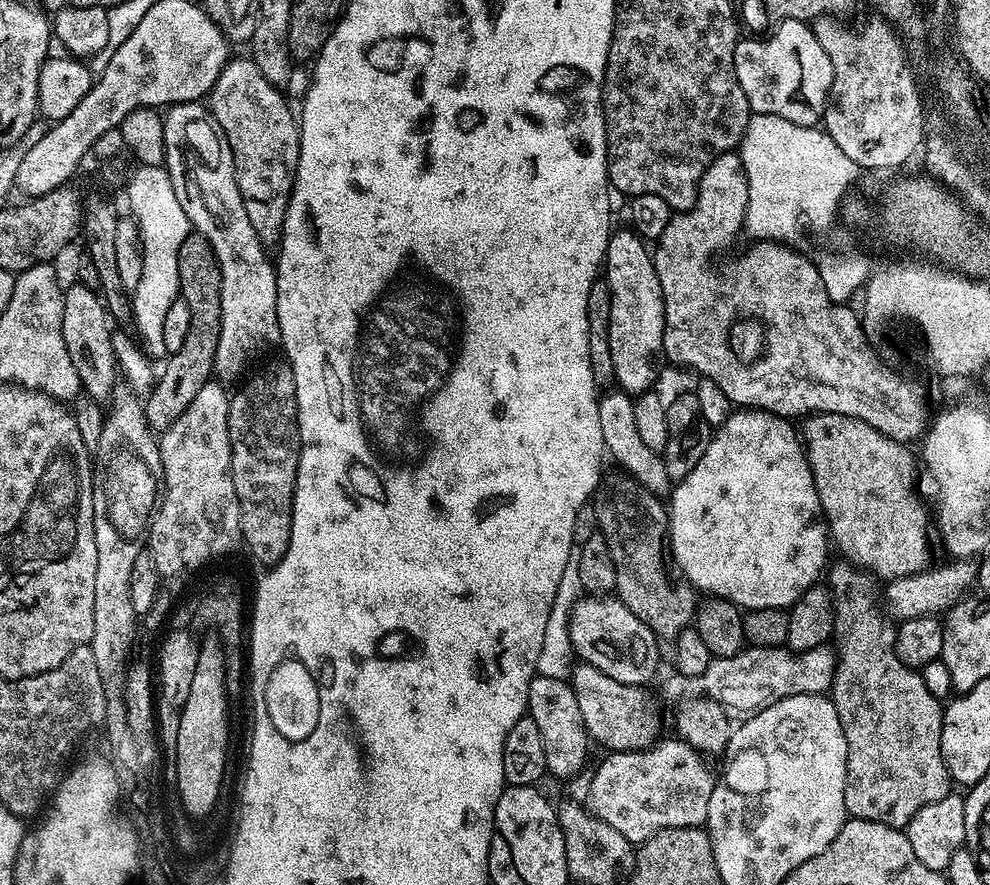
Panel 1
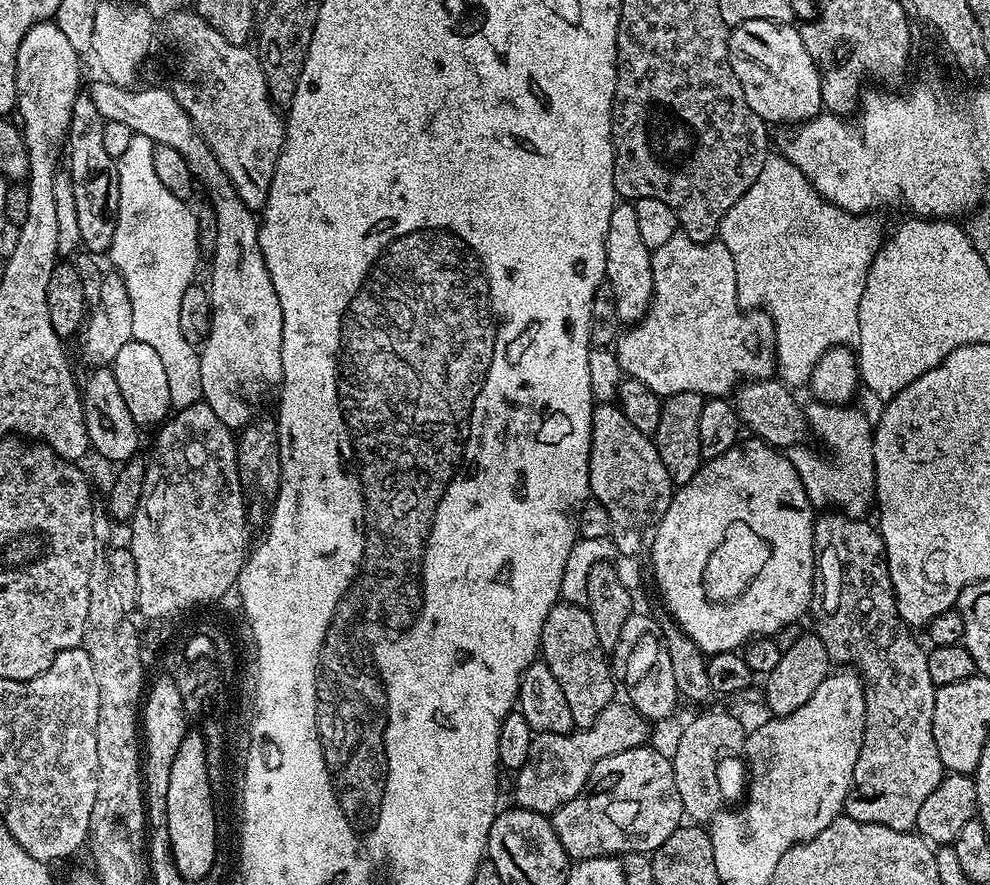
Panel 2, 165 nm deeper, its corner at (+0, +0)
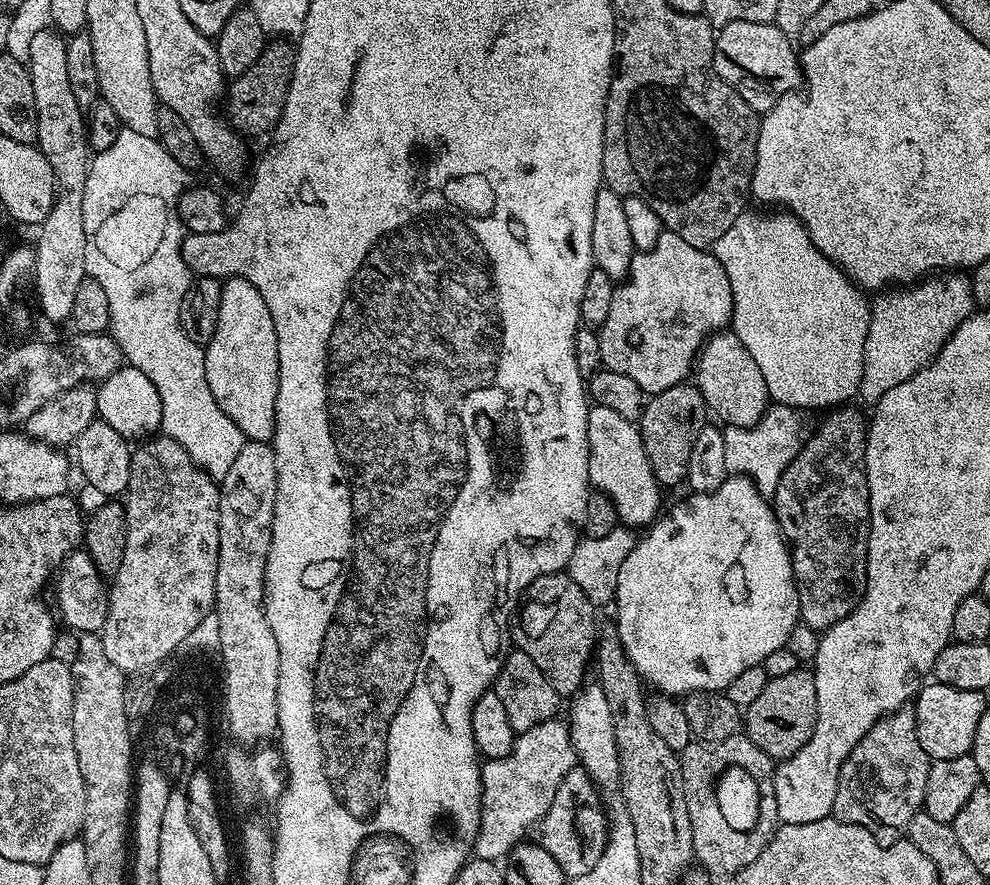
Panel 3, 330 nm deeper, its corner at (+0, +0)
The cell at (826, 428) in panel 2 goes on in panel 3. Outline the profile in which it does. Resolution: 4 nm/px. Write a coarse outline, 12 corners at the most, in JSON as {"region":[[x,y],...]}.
{"region":[[769,403],[754,426],[725,427],[726,472],[765,498],[800,453],[801,413]]}

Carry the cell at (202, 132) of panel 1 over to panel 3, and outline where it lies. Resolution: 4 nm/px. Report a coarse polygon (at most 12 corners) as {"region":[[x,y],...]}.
{"region":[[229,275],[204,348],[214,402],[248,440],[276,435],[278,334]]}

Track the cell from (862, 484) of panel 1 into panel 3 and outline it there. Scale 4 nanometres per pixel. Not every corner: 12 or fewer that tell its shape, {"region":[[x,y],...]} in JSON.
{"region":[[731,330],[704,341],[694,383],[709,413],[754,426],[770,403]]}

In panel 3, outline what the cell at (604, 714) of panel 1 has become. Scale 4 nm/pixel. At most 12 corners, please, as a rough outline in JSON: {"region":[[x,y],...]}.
{"region":[[566,572],[525,589],[510,638],[562,698],[595,653],[592,604]]}

